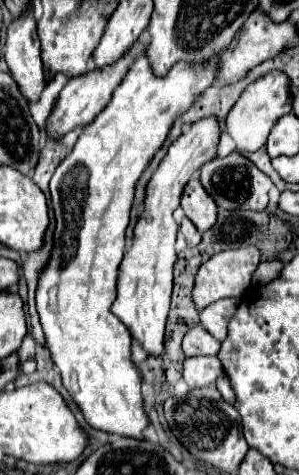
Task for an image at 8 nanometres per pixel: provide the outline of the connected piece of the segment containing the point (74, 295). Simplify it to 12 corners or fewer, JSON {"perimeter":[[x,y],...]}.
{"perimeter":[[137,57],[51,177],[35,297],[87,423],[143,439],[111,311],[135,185],[217,57]]}

